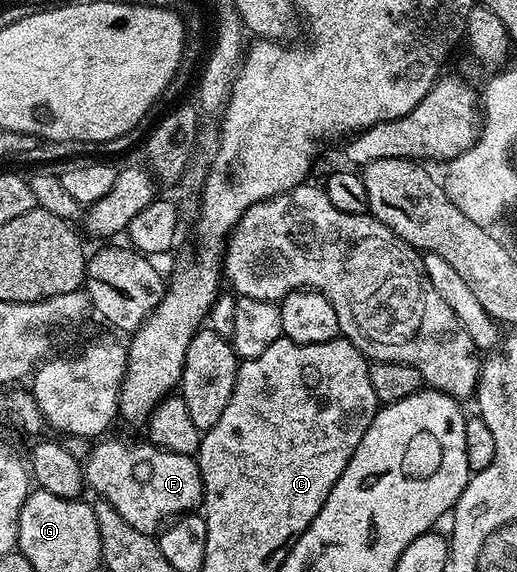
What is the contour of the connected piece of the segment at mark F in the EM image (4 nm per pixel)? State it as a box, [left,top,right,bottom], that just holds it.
[84,439,204,534]

